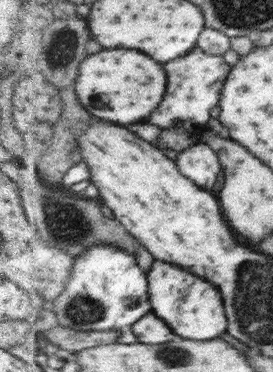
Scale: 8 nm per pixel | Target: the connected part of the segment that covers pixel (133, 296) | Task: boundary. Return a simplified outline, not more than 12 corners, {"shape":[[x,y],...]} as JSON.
{"shape":[[135,254],[75,260],[56,324],[126,330],[153,310]]}

